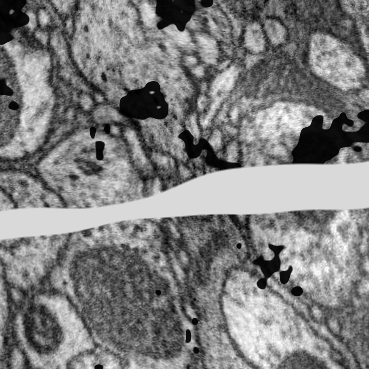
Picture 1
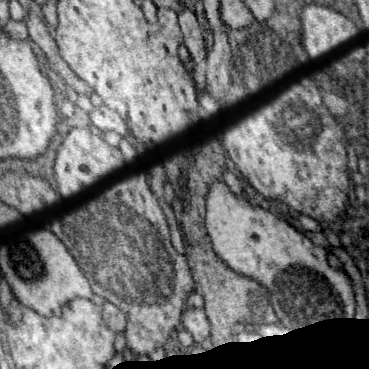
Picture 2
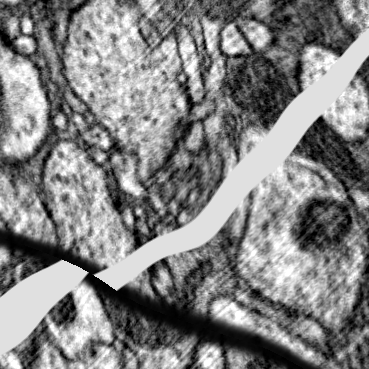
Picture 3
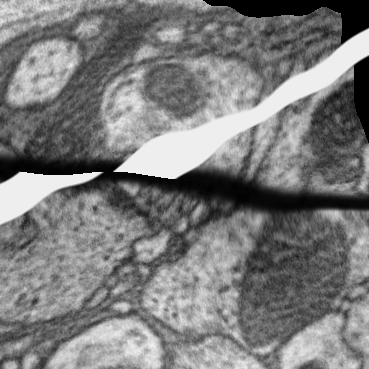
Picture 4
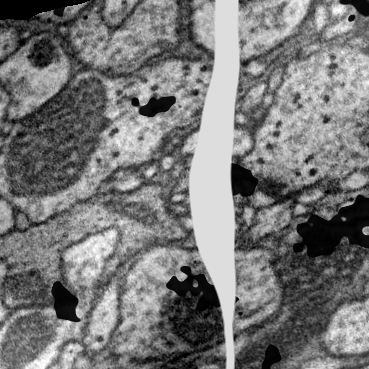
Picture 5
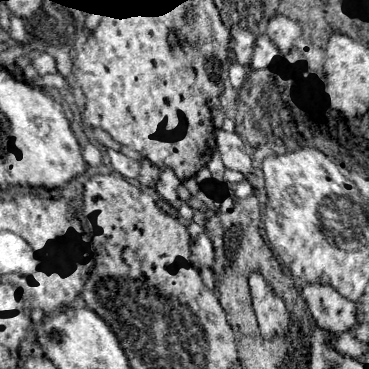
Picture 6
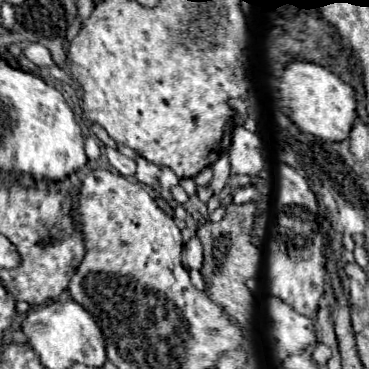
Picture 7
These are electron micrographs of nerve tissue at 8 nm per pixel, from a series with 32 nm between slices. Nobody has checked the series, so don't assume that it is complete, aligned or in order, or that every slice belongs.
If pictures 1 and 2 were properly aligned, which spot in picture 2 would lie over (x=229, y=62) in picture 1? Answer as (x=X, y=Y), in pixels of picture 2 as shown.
(x=212, y=42)

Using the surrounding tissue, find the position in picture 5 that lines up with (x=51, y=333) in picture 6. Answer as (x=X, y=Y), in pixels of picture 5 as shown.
(x=47, y=46)

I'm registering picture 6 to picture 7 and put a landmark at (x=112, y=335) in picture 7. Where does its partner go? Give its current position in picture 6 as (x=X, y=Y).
(x=133, y=343)

